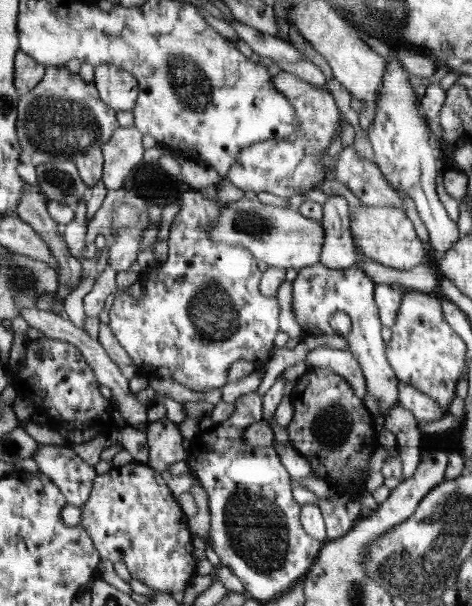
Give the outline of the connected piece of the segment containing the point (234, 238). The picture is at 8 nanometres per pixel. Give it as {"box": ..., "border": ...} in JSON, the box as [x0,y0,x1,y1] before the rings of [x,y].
{"box":[207,195,326,270],"border":[[[255,195],[253,199],[244,197],[222,206],[222,216],[207,227],[207,232],[213,242],[246,247],[261,262],[285,270],[301,270],[321,262],[323,241],[326,240],[322,222],[307,218],[301,211],[291,207],[263,203],[259,195]]]}

